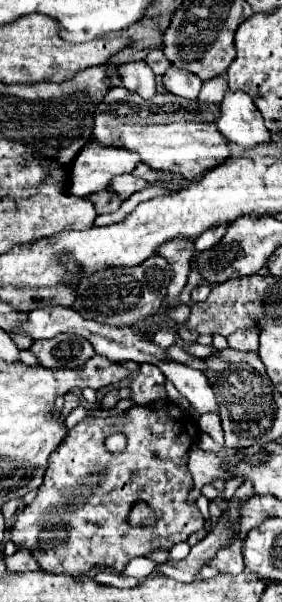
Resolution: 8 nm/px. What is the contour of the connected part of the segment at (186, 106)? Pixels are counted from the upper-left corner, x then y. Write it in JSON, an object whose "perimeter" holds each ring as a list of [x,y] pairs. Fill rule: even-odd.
{"perimeter":[[[115,87],[97,107],[93,139],[103,145],[121,141],[123,149],[139,153],[153,169],[179,173],[187,181],[199,181],[211,167],[233,157],[227,147],[229,141],[213,127],[213,119],[217,119],[217,107],[199,99],[187,101],[173,93],[157,93],[153,99],[141,99],[141,95],[131,95],[125,87]]]}

